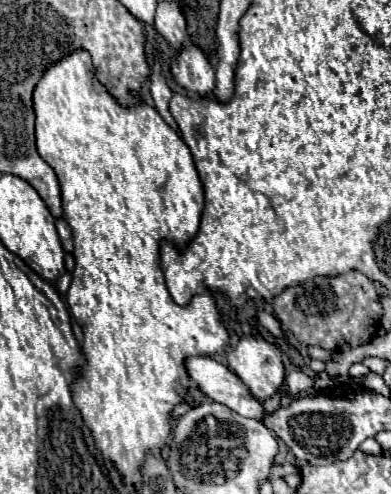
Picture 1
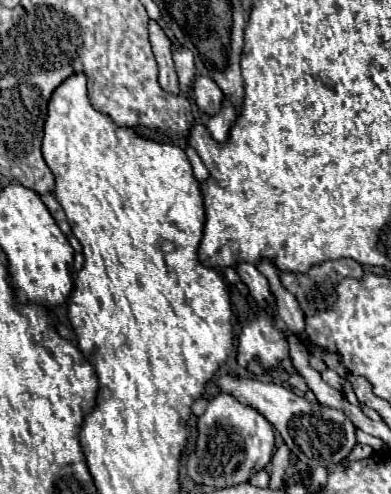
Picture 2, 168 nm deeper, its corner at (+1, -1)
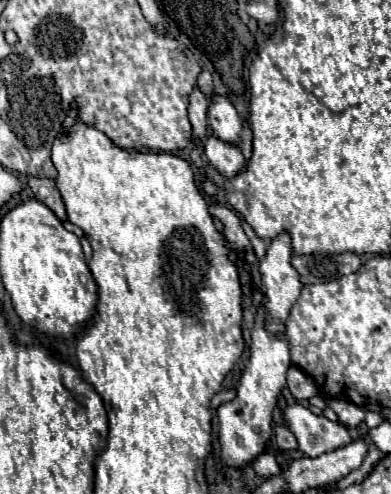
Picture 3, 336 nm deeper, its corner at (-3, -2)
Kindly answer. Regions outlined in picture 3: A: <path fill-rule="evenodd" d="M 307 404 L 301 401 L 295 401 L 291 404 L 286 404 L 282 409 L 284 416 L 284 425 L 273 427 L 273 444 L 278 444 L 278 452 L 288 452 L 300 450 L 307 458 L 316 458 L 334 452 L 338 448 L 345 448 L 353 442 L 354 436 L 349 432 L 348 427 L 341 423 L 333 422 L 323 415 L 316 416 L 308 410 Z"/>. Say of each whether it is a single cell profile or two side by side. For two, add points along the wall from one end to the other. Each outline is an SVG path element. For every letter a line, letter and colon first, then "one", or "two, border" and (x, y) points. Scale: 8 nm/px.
A: two, border (285, 424), (296, 440), (297, 449)

